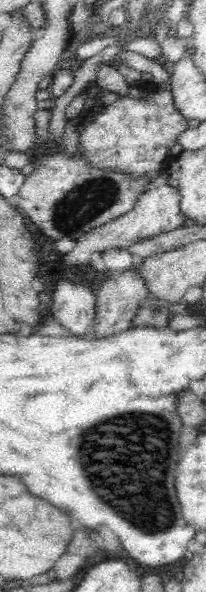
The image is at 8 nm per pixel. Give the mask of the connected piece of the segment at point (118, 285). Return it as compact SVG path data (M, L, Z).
M140 263L130 266L128 271L115 278L108 278L101 285L94 287L95 293L95 318L89 335L93 338L104 338L110 334L119 334L131 327L131 321L137 309L141 306L140 301L148 299L146 281L141 275Z

